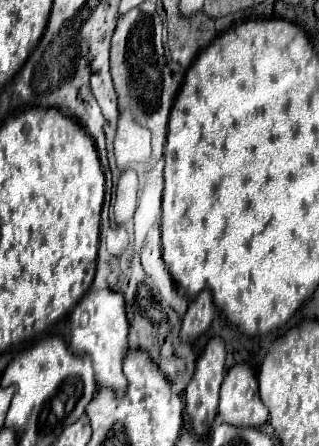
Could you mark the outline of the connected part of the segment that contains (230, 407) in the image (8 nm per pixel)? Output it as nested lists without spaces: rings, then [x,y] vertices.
[[[235,365],[221,385],[219,415],[229,425],[259,427],[267,421],[267,407],[259,399],[257,377],[249,365]]]

